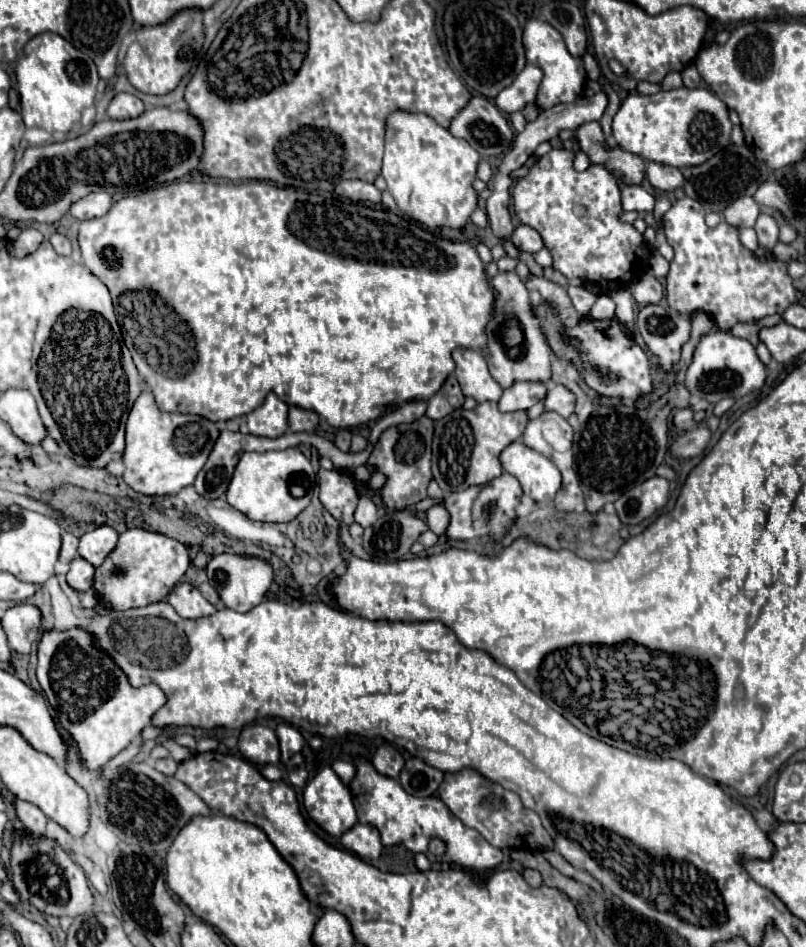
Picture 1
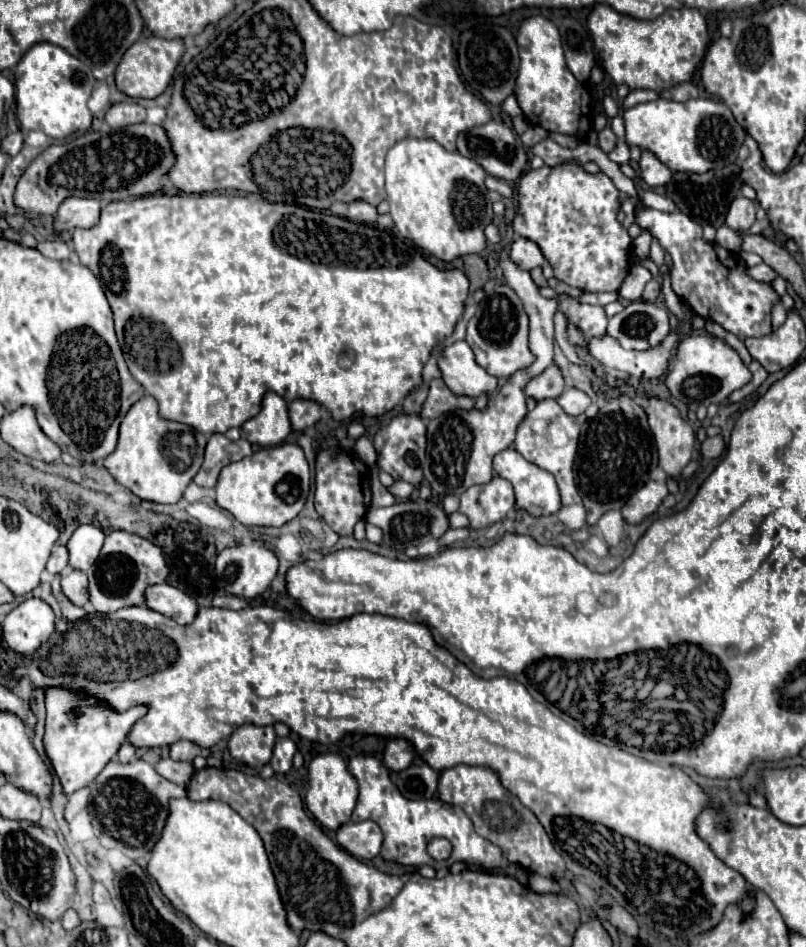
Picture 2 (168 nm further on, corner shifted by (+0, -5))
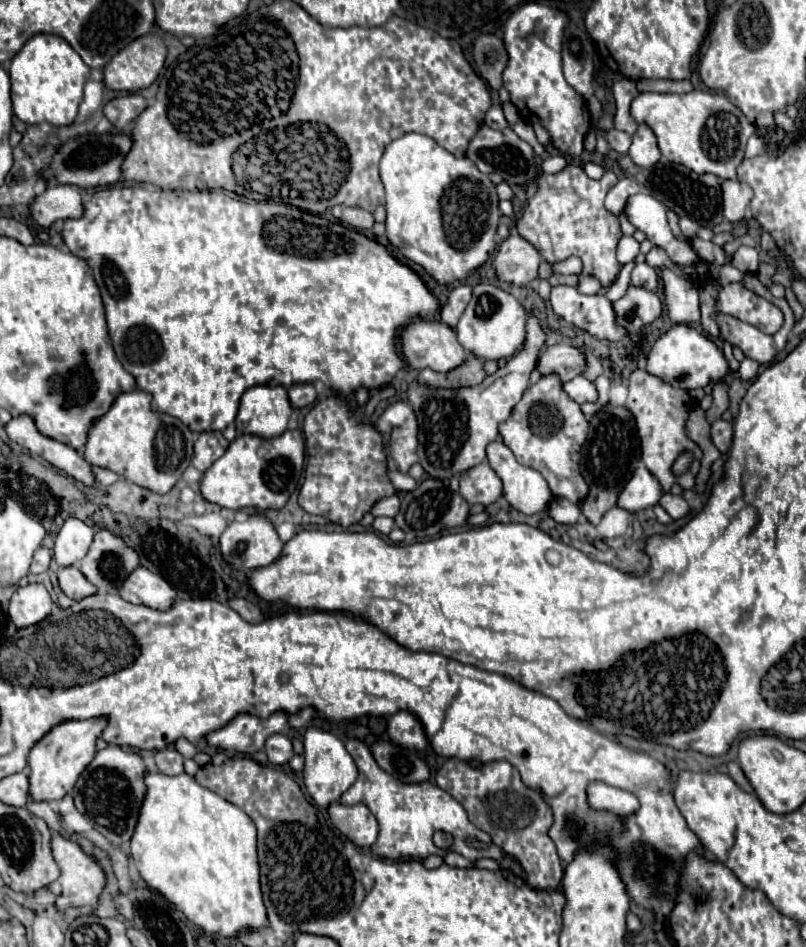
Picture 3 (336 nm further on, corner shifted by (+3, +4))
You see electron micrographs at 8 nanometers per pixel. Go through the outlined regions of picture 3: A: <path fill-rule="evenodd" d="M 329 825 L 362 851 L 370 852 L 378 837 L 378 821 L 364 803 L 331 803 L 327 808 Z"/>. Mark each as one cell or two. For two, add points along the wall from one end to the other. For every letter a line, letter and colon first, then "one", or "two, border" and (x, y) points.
A: one

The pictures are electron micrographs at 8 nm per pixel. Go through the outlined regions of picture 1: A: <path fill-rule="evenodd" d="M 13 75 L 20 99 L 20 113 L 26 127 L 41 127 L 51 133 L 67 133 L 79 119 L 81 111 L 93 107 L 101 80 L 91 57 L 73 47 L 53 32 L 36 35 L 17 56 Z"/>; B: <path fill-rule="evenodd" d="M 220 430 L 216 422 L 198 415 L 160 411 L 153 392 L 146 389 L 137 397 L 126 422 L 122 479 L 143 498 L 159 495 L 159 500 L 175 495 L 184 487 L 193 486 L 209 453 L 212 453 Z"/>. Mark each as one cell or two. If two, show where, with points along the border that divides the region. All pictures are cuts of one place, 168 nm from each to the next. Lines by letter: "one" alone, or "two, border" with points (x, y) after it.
A: one
B: one

